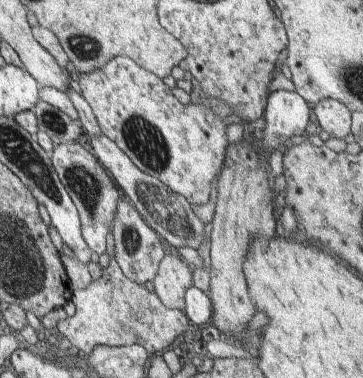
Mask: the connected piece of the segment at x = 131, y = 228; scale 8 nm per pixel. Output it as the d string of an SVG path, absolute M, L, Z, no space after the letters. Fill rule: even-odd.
M124 196L118 201L112 234L116 245L115 261L123 275L141 285L154 281L154 277L158 273L158 265L160 265L162 257L166 255L164 245L157 232L144 222L138 211Z

